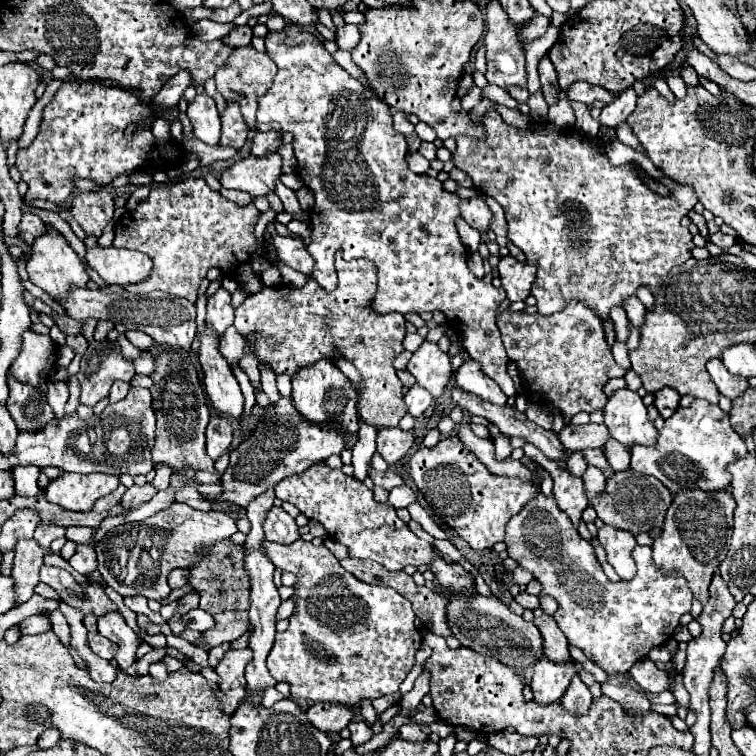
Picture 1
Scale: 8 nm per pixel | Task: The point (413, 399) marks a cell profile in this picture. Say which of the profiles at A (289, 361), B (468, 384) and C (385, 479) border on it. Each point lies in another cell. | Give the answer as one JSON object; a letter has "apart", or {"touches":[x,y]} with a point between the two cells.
{"A":{"touches":[405,404]},"B":"apart","C":"apart"}

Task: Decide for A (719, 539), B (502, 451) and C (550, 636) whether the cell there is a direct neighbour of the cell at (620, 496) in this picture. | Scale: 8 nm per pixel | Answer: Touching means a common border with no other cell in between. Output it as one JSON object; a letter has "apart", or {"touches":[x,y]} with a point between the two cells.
{"A":{"touches":[666,511]},"B":"apart","C":"apart"}

